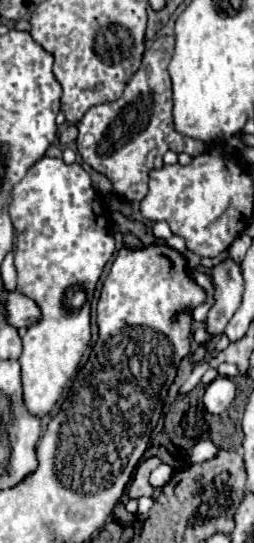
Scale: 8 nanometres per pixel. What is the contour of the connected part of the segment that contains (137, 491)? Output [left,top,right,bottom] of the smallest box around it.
[128,458,160,500]

